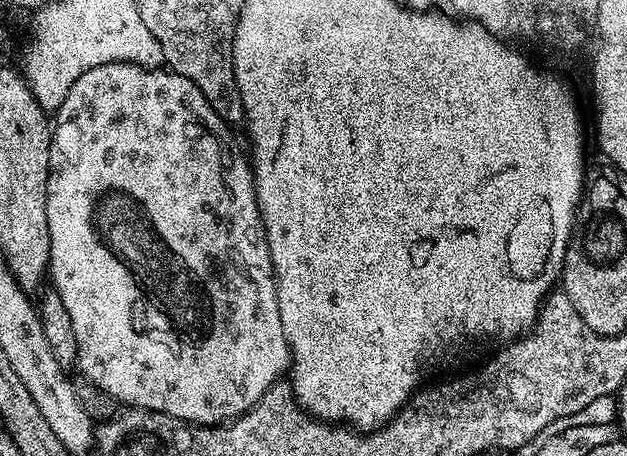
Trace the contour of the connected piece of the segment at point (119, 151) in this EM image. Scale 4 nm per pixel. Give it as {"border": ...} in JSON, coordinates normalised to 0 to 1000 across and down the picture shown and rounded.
{"border":[[[175,136],[161,140],[155,149],[142,149],[136,167],[110,193],[110,211],[104,211],[104,228],[86,243],[85,283],[81,289],[81,340],[78,342],[78,395],[75,397],[75,471],[78,474],[78,526],[81,529],[81,579],[78,586],[78,610],[85,621],[85,634],[97,649],[104,664],[104,678],[110,682],[110,702],[116,702],[116,728],[123,735],[123,772],[126,789],[124,809],[155,851],[174,860],[174,868],[183,873],[185,884],[196,882],[203,895],[220,895],[228,904],[246,904],[249,908],[268,908],[273,917],[282,917],[287,925],[303,925],[314,934],[346,934],[357,925],[373,925],[391,904],[397,904],[423,868],[423,860],[437,838],[447,836],[459,818],[464,798],[464,765],[455,746],[455,719],[448,719],[448,684],[442,675],[442,623],[435,605],[435,570],[429,561],[429,535],[423,526],[423,500],[413,471],[413,450],[407,428],[407,384],[397,371],[392,344],[375,346],[368,355],[368,393],[362,399],[362,353],[368,346],[368,311],[362,305],[364,279],[354,259],[327,219],[327,211],[308,184],[308,175],[295,175],[295,167],[279,160],[271,149],[236,149],[215,145],[209,136]]]}

